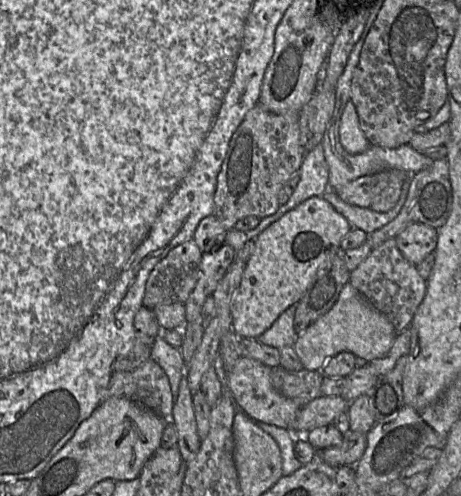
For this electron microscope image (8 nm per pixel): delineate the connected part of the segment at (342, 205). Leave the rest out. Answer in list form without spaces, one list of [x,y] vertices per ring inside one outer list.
[[[408,174],[407,180],[402,186],[399,200],[396,205],[387,212],[377,212],[370,207],[360,207],[343,201],[335,191],[327,189],[321,196],[328,201],[349,222],[351,229],[361,229],[367,234],[383,227],[391,222],[399,214],[408,195],[411,180],[414,174]]]

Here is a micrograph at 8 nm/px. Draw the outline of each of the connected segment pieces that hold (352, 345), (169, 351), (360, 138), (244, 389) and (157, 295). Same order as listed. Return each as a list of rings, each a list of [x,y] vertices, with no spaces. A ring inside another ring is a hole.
[[[347,282],[333,307],[298,334],[293,348],[305,369],[320,371],[329,359],[344,351],[368,363],[381,358],[390,351],[398,334],[389,319]]]
[[[159,335],[153,344],[150,358],[165,371],[173,396],[173,405],[179,394],[179,384],[186,371],[186,364],[179,348],[174,348]]]
[[[349,100],[340,119],[340,142],[350,154],[359,154],[366,151],[370,142],[360,127],[359,117],[355,105]]]
[[[240,357],[227,373],[228,387],[236,404],[252,419],[274,425],[292,432],[293,422],[301,407],[291,399],[281,395],[271,383],[271,367],[263,363]]]
[[[193,239],[174,247],[150,273],[145,286],[143,306],[154,309],[158,305],[184,304],[198,281],[202,254]]]

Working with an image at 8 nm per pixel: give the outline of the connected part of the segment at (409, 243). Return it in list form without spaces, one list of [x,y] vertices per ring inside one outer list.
[[[415,222],[409,224],[395,237],[401,254],[414,265],[419,264],[428,254],[433,253],[438,230],[426,224]]]

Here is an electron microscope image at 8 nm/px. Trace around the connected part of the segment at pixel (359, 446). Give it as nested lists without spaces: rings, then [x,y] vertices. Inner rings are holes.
[[[349,430],[343,434],[343,440],[339,446],[318,450],[317,453],[331,467],[354,467],[363,456],[366,446],[366,434]]]

